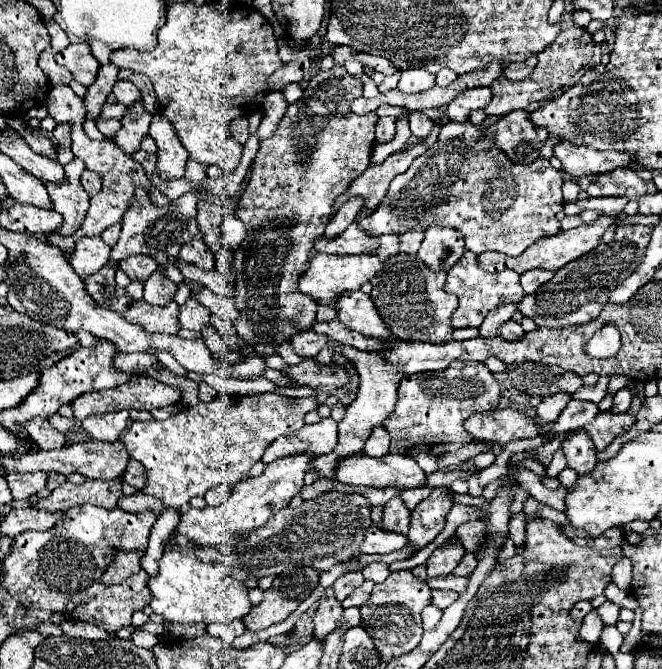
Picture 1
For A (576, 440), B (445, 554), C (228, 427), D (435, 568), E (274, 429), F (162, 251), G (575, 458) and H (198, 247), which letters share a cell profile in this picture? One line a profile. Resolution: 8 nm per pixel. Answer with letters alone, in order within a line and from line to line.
A G
B D
C E
F
H

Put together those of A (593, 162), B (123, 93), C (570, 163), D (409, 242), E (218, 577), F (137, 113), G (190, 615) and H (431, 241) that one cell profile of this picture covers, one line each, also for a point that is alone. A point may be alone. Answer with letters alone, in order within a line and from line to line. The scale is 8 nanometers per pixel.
A C
B
D
E G
F
H

